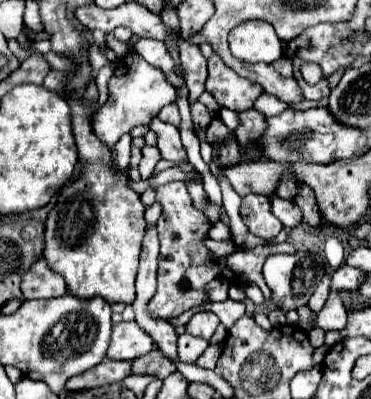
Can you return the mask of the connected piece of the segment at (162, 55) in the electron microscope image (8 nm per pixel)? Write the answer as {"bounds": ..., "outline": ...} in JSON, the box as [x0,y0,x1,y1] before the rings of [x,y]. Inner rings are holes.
{"bounds":[135,37,173,73],"outline":[[[141,37],[135,45],[135,51],[145,59],[149,61],[151,65],[157,65],[161,67],[163,73],[169,73],[173,71],[173,59],[171,55],[167,53],[167,47],[163,41],[157,41],[157,39],[147,39],[147,37]]]}

